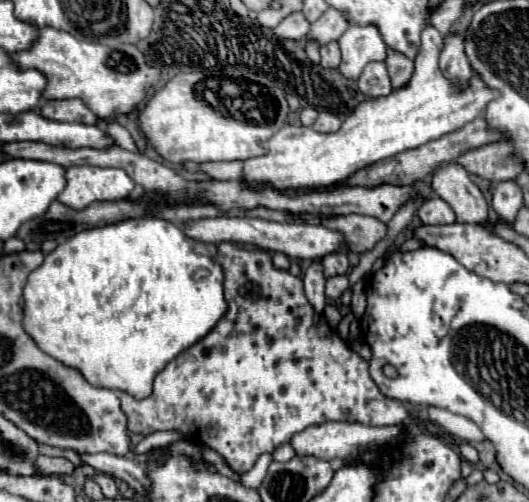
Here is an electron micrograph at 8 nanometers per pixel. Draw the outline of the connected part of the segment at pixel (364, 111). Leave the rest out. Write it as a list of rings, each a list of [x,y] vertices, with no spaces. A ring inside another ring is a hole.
[[[428,26],[422,32],[422,48],[414,58],[414,72],[404,88],[392,90],[382,98],[360,102],[342,122],[340,130],[332,134],[322,134],[306,126],[286,124],[268,142],[264,142],[264,146],[270,150],[266,156],[246,160],[244,180],[270,182],[276,188],[332,186],[346,180],[356,170],[432,142],[484,114],[488,102],[492,102],[498,92],[488,88],[480,74],[472,74],[466,84],[446,78],[438,66],[440,46],[440,32]]]

